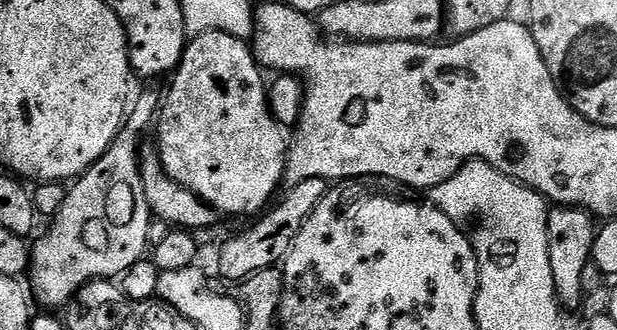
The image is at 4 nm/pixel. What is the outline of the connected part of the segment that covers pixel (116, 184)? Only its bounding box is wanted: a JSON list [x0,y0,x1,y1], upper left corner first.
[28,94,162,310]

